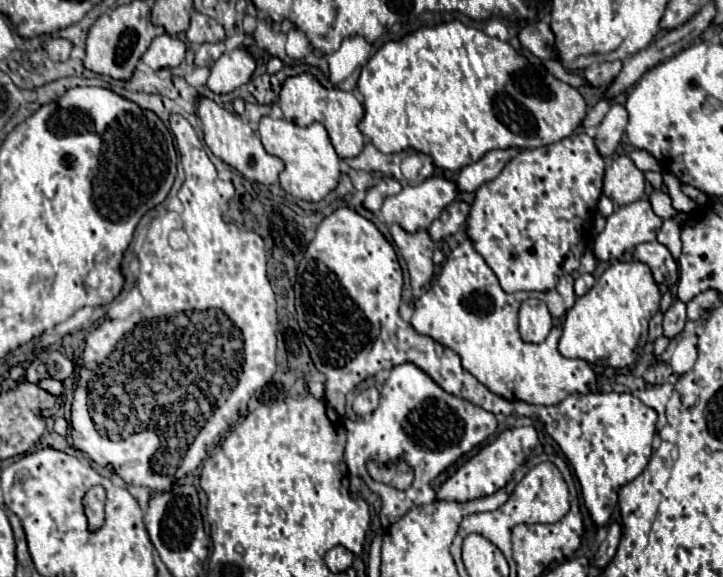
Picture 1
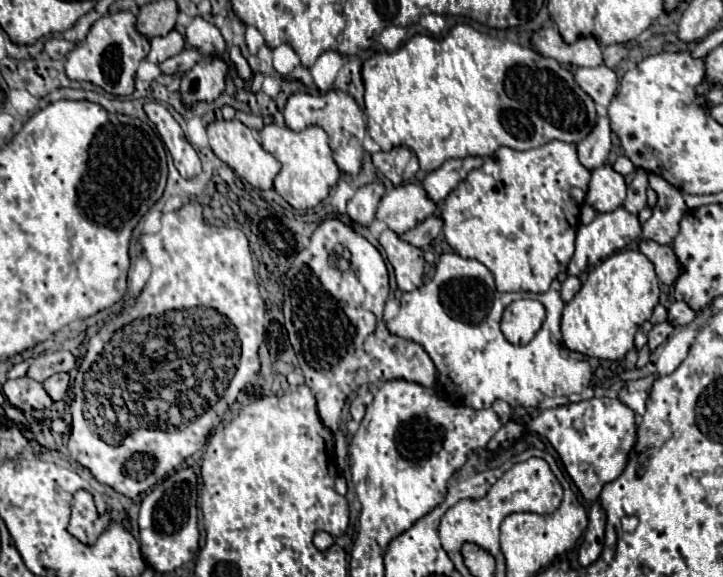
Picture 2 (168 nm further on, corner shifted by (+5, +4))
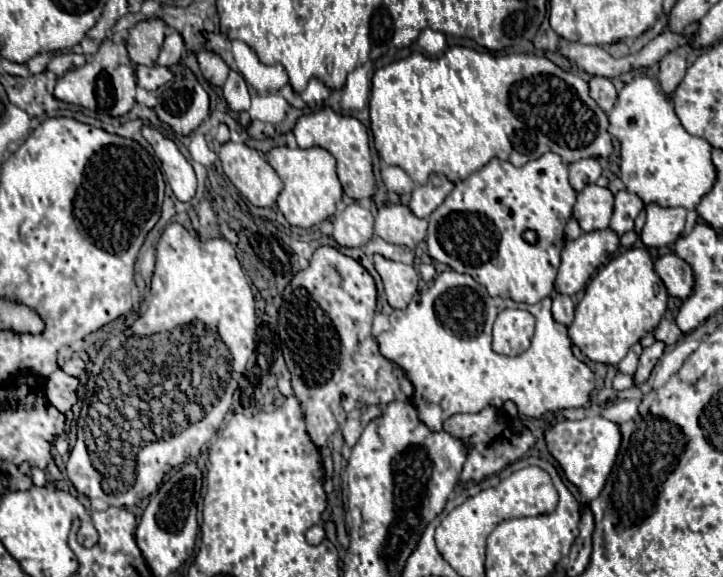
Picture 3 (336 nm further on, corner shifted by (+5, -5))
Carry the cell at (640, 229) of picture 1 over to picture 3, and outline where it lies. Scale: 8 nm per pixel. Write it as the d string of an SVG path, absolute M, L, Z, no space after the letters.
M610 228L580 234L576 240L568 240L560 254L560 268L554 282L556 292L568 296L578 294L596 268L616 254L618 246L618 234Z

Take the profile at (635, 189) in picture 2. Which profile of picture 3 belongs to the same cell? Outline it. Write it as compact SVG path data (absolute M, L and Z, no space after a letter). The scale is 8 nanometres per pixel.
M620 190L614 200L614 214L610 220L610 230L614 230L618 236L632 230L634 218L638 216L642 208L644 208L644 202L638 196L628 194L626 190Z

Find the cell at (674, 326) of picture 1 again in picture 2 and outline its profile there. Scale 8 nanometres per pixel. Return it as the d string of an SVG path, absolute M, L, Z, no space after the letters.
M664 321L664 323L660 323L660 325L654 325L652 331L648 333L648 345L650 345L650 349L654 351L662 341L666 341L666 337L668 337L672 331L674 331L674 327L672 327L668 321Z

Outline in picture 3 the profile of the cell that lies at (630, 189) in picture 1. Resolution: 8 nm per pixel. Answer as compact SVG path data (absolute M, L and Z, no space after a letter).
M592 184L586 186L582 192L578 192L572 216L578 220L582 232L604 230L610 224L612 206L614 206L612 192L608 188Z

